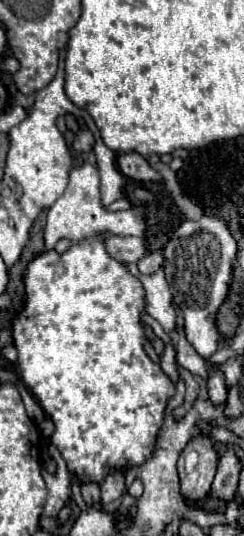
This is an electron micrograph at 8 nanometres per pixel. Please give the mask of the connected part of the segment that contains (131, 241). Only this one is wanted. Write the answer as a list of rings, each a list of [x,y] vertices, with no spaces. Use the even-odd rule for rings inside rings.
[[[109,236],[105,240],[105,246],[109,254],[113,254],[117,260],[123,260],[125,264],[139,262],[147,254],[145,238],[135,236]]]

